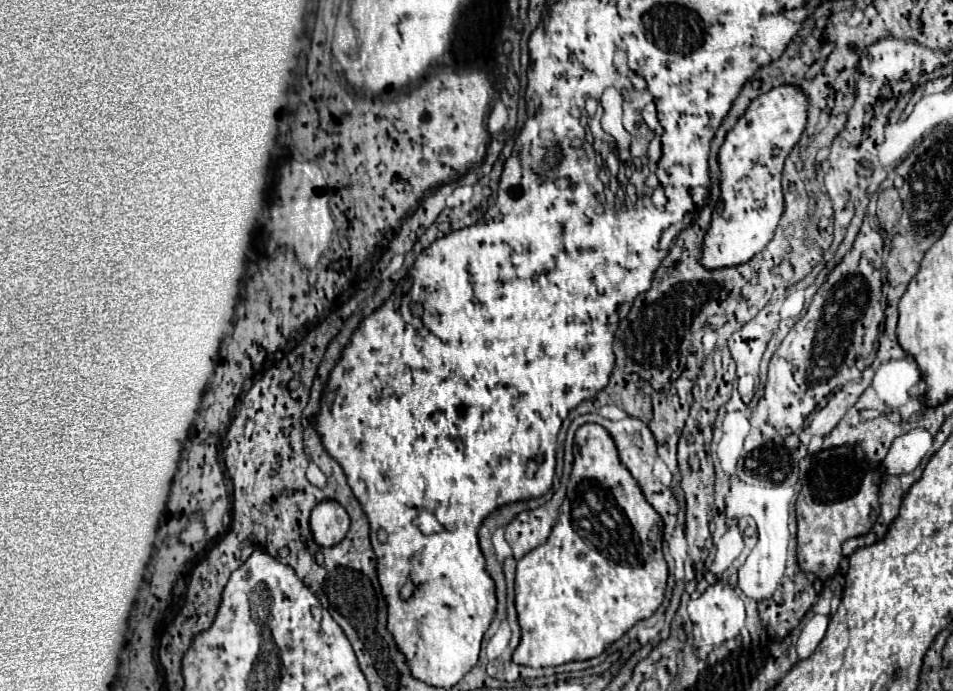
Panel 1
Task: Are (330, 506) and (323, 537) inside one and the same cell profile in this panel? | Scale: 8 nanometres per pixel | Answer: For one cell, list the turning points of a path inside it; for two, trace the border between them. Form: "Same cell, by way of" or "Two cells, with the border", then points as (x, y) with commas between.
Same cell, by way of (321, 527)

